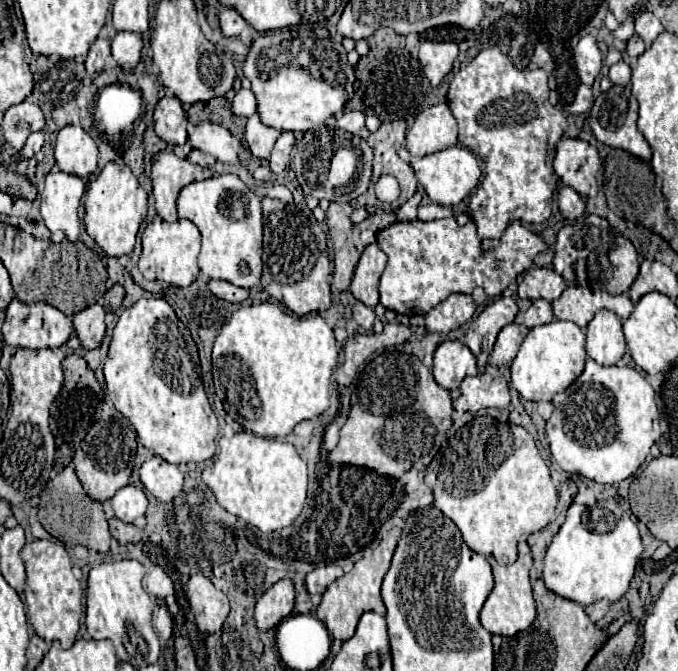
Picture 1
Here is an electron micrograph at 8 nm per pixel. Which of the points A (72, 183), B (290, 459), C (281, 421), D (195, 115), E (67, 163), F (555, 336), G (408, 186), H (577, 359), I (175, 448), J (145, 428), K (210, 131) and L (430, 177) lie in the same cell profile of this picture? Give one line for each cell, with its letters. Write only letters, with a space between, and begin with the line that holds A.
A
B
C
D
E
F H
G
I J
K
L

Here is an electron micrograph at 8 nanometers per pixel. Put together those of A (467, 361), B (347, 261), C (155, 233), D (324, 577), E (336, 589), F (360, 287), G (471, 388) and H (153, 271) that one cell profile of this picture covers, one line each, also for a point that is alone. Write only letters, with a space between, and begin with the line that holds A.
A
B
C H
D
E
F
G

